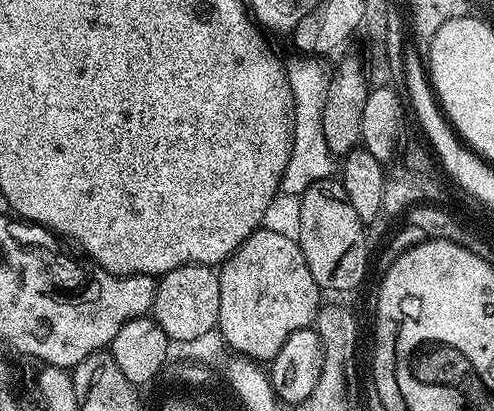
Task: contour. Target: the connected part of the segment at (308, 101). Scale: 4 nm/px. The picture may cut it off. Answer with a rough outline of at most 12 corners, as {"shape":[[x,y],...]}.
{"shape":[[309,59],[290,76],[293,146],[280,192],[332,178],[323,139],[325,69]]}

